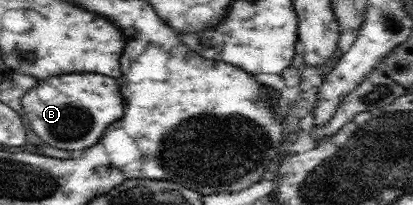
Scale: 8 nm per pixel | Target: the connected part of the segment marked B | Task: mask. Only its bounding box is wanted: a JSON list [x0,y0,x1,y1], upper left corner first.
[21,74,125,156]

